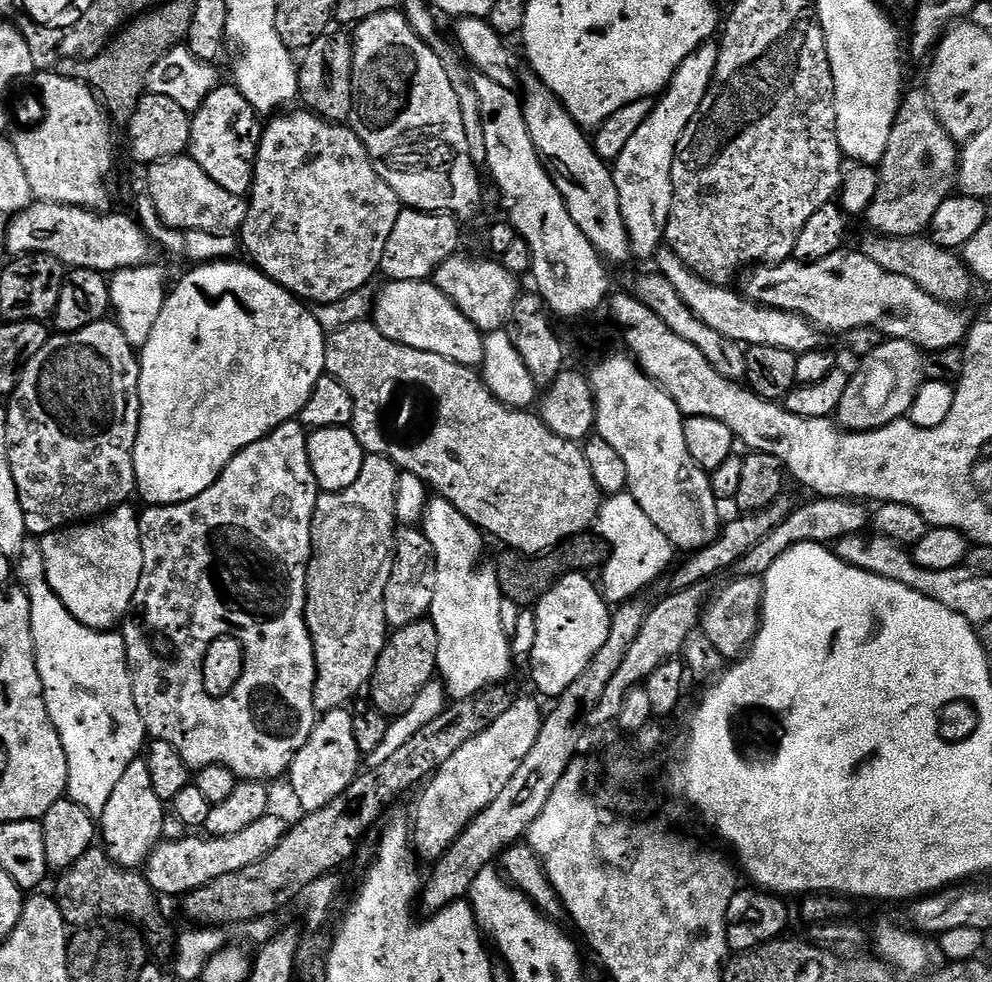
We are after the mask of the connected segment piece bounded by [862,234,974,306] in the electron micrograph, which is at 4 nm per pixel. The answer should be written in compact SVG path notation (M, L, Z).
M872 234L872 237L862 245L865 256L869 256L882 270L890 274L898 274L902 278L910 278L926 294L936 300L953 306L963 305L963 300L972 292L974 276L969 271L964 260L955 251L939 248L931 238L918 236L881 236Z

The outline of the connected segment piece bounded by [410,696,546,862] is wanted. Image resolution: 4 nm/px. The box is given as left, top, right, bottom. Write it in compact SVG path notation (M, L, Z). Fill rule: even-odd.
M528 696L513 699L512 708L506 710L502 718L486 726L486 730L470 738L470 742L458 746L458 750L432 773L410 815L410 843L417 857L435 861L460 837L460 831L502 794L518 766L522 766L522 758L526 758L526 754L534 750L534 742L538 742L546 716L543 711L540 713L541 701L536 700Z

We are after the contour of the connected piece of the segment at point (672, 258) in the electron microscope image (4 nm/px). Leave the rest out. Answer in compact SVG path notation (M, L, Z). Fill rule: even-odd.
M664 246L654 257L655 267L660 275L672 283L674 290L690 306L690 310L706 326L716 330L741 346L778 346L782 350L790 350L797 354L813 352L821 347L820 336L815 324L805 320L796 312L783 312L777 308L767 308L765 304L755 304L752 300L745 300L739 291L731 287L714 284L710 280L703 280L699 274L692 272L678 258L678 254L671 248Z

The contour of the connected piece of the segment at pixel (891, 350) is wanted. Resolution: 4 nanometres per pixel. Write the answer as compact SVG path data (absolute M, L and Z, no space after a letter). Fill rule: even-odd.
M885 339L874 354L859 361L860 369L849 375L846 394L842 394L842 402L834 413L840 427L850 432L872 432L895 420L905 419L926 379L925 359L925 353L918 345L908 340Z

